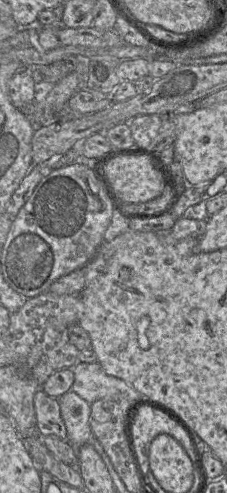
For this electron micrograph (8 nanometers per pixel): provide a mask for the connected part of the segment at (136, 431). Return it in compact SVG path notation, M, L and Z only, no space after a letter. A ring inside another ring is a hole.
M149 406L139 409L132 420L130 429L130 450L137 469L148 476L148 450L151 441L159 434L168 434L175 438L186 450L192 462L195 460L190 439L185 430L163 412Z

